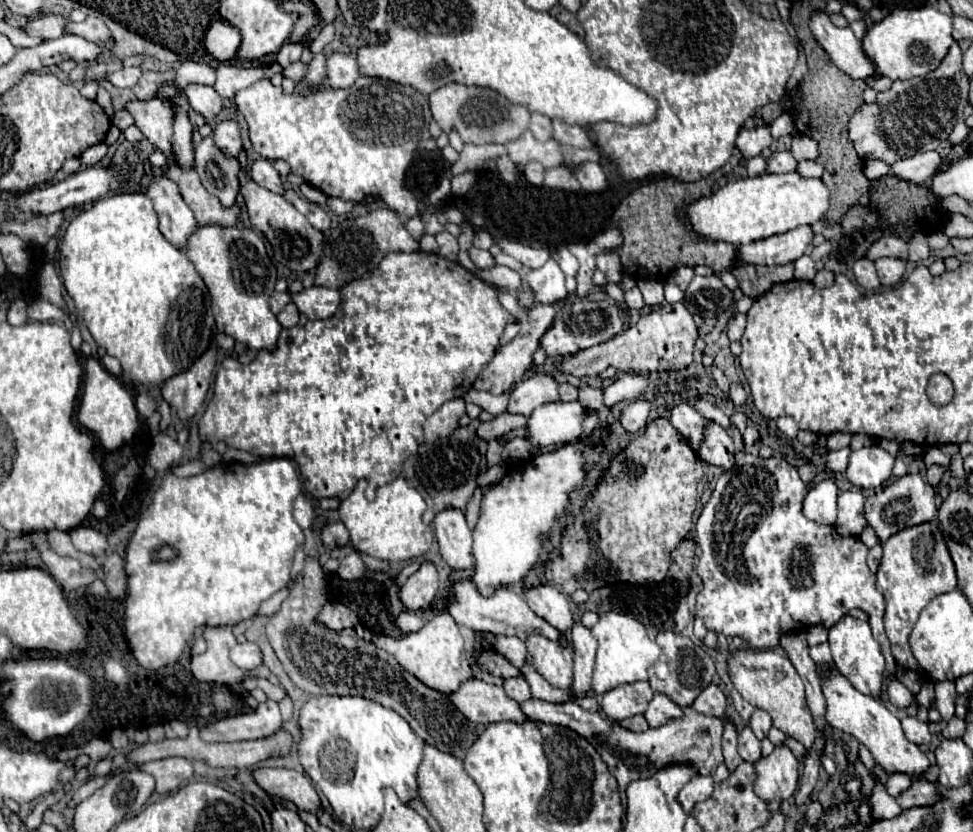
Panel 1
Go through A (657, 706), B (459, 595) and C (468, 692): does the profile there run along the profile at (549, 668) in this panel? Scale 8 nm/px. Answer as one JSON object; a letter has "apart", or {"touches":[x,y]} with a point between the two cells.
{"A":"apart","B":{"touches":[544,635]},"C":"apart"}

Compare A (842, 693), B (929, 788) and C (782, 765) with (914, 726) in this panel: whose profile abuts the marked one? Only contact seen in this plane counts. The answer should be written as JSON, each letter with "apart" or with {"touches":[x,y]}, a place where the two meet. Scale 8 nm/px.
{"A":{"touches":[907,738]},"B":"apart","C":"apart"}

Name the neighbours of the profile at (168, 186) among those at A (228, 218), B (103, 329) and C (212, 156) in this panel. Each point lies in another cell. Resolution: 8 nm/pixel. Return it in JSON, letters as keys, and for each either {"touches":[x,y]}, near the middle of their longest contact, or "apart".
{"A":{"touches":[181,195]},"B":{"touches":[157,222]},"C":"apart"}

